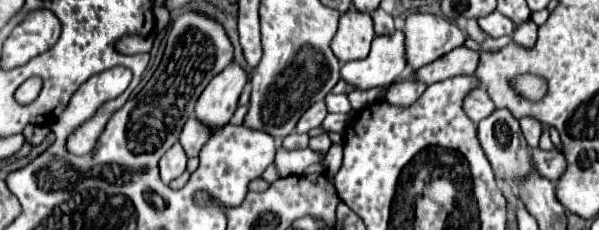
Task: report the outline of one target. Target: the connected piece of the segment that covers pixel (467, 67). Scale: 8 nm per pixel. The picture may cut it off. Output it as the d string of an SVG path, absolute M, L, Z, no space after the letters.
M460 46L460 48L454 48L450 54L438 58L436 62L422 66L420 70L416 70L416 74L418 74L418 80L422 80L430 86L430 84L446 80L450 76L474 74L478 68L478 62L480 62L478 52L474 52L466 46Z

